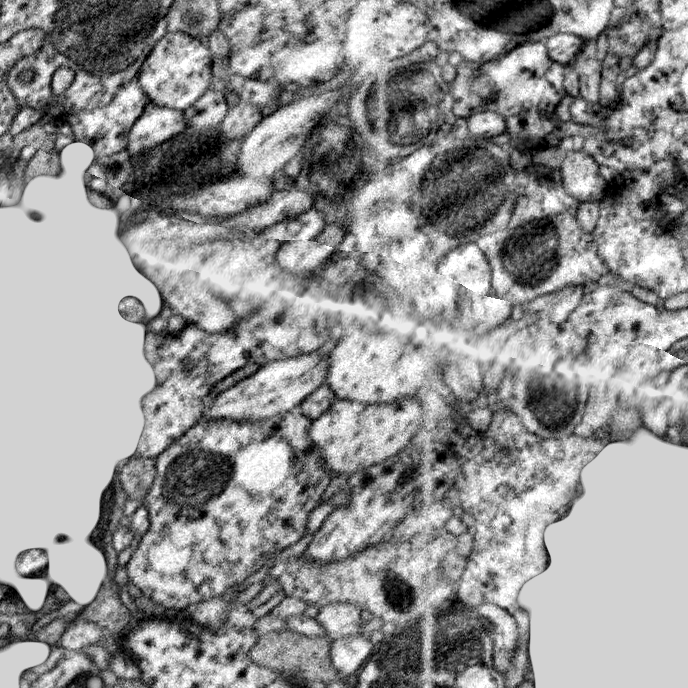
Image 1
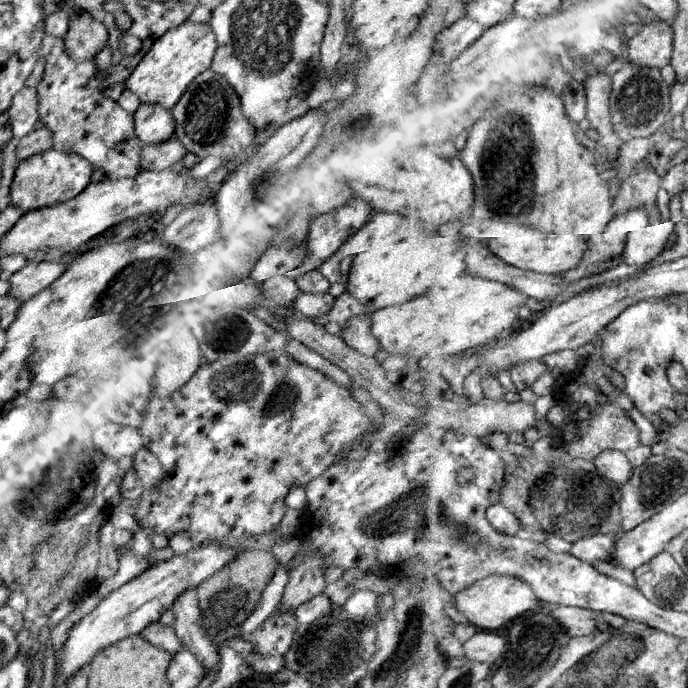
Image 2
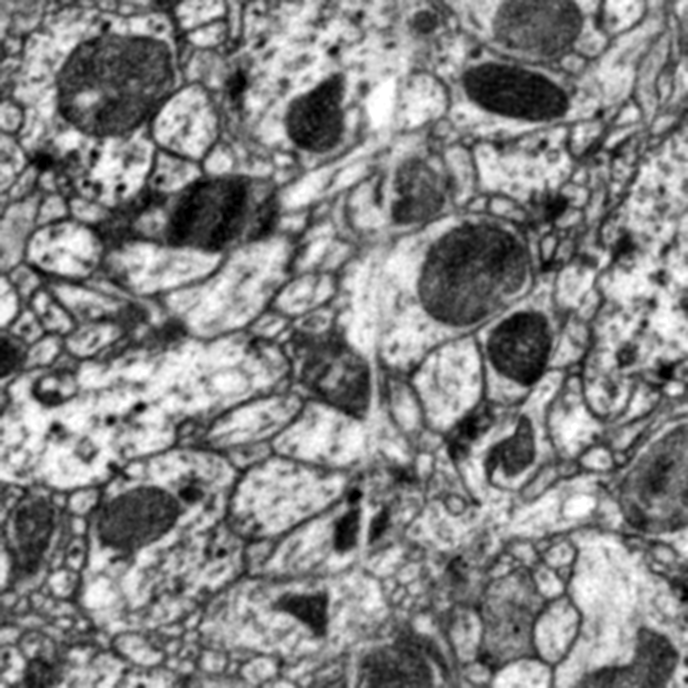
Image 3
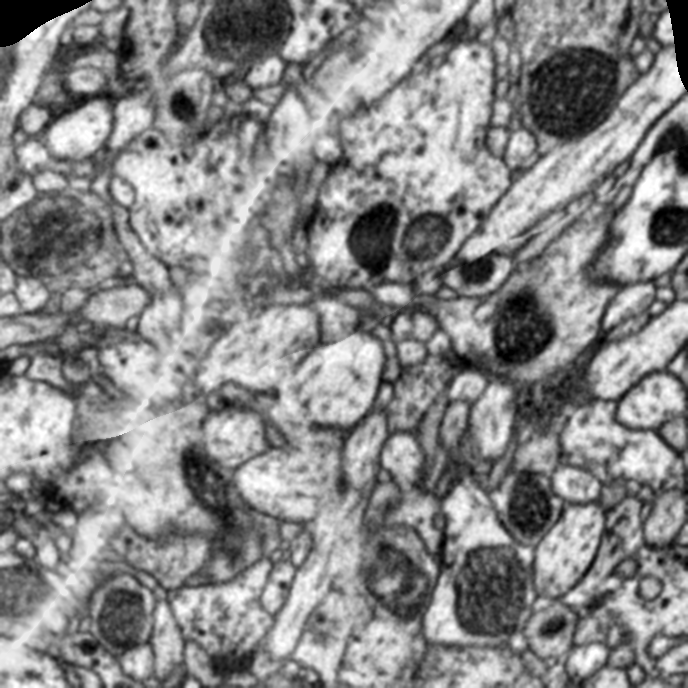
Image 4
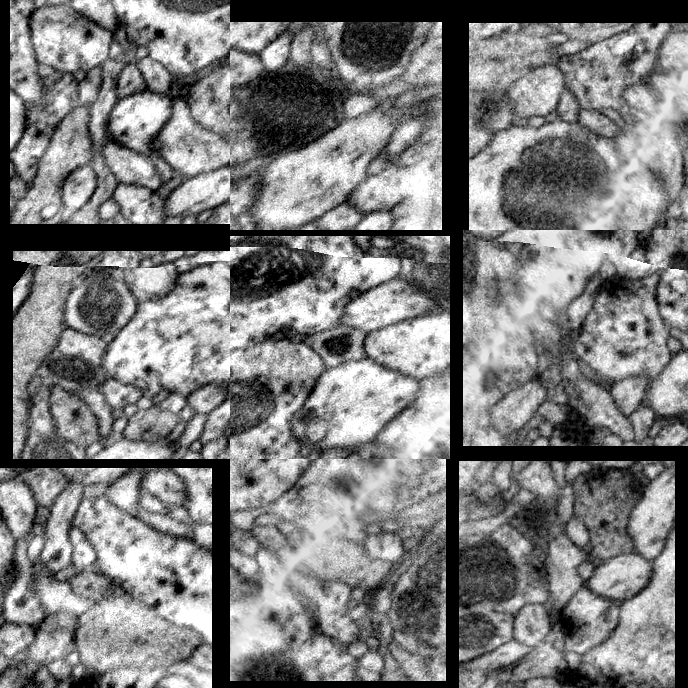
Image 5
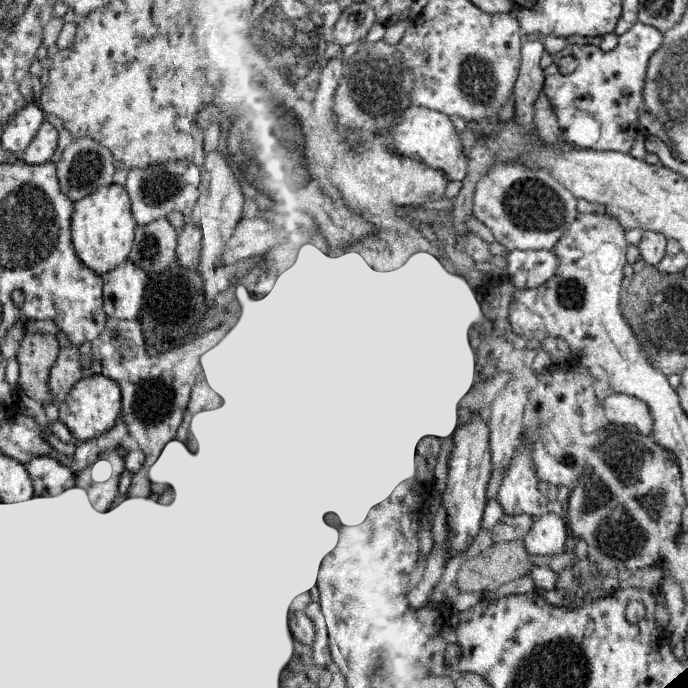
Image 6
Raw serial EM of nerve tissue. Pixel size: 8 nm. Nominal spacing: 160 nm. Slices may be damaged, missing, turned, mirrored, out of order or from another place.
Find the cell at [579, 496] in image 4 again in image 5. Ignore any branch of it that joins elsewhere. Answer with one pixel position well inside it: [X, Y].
[230, 68]

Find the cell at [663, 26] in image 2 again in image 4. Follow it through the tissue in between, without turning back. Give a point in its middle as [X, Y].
[137, 662]

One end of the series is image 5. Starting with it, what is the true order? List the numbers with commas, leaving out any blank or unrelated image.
5, 3, 1, 6, 4, 2

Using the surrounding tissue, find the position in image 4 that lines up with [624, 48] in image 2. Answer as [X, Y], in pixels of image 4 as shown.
[155, 669]

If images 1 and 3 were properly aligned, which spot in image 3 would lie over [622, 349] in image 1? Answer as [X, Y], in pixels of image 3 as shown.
[600, 410]

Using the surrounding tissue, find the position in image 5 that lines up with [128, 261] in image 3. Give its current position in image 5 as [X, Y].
[206, 141]

